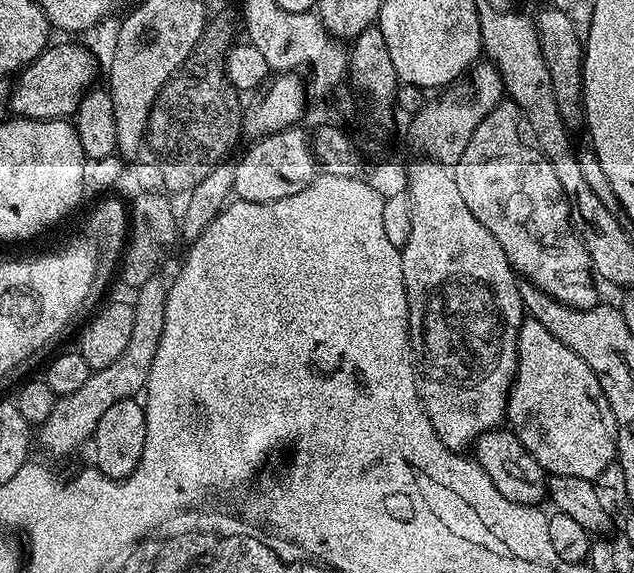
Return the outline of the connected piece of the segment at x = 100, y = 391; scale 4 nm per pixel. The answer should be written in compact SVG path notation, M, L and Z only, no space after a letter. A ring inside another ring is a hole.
M159 276L152 277L145 285L135 290L136 301L132 305L134 311L134 328L130 331L130 343L126 343L126 351L110 363L110 367L95 370L78 391L65 397L57 397L54 411L50 411L50 419L38 426L38 445L41 445L52 457L64 457L75 451L79 445L87 446L92 440L92 432L98 427L98 419L102 414L127 397L135 398L136 392L143 390L148 383L150 367L154 367L154 355L158 355L158 343L162 339L162 327L166 319L166 299L168 285L160 282Z

